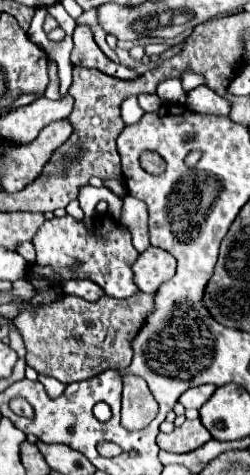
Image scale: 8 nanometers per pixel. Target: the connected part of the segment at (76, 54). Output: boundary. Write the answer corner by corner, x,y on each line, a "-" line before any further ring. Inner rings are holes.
77,25
75,33
73,33
73,43
75,43
73,51
71,51
71,63
73,65
97,69
97,71
111,75
111,77
117,77
117,79
137,79
137,71
127,69
119,63
113,63
103,55
103,51
93,41
93,33
89,27

